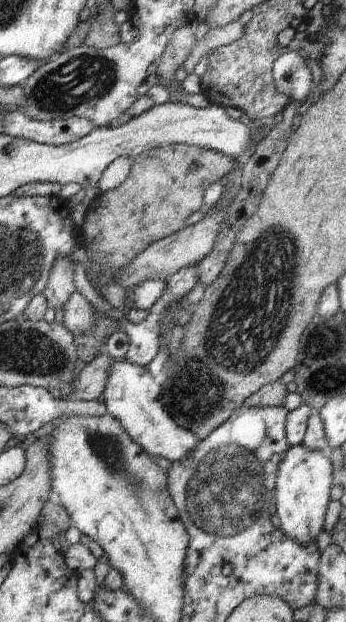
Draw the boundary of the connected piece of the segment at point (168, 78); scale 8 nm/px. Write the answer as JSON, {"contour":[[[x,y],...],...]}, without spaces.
{"contour":[[[193,20],[174,30],[170,36],[169,42],[158,61],[159,66],[156,72],[166,84],[175,85],[175,71],[185,62],[191,50],[196,46],[197,25],[198,21]]]}

